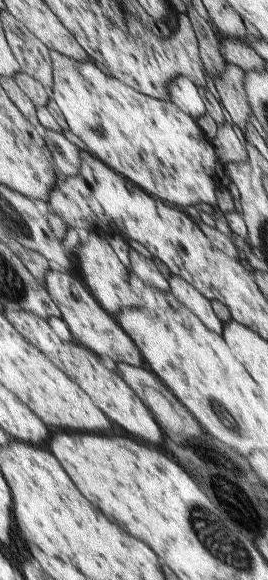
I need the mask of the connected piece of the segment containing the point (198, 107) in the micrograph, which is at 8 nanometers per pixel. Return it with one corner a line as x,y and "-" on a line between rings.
177,76
171,84
169,84
169,102
175,104
177,108
181,108
185,114
189,114
193,120
207,112
203,98
197,94
195,84
185,78
185,76

